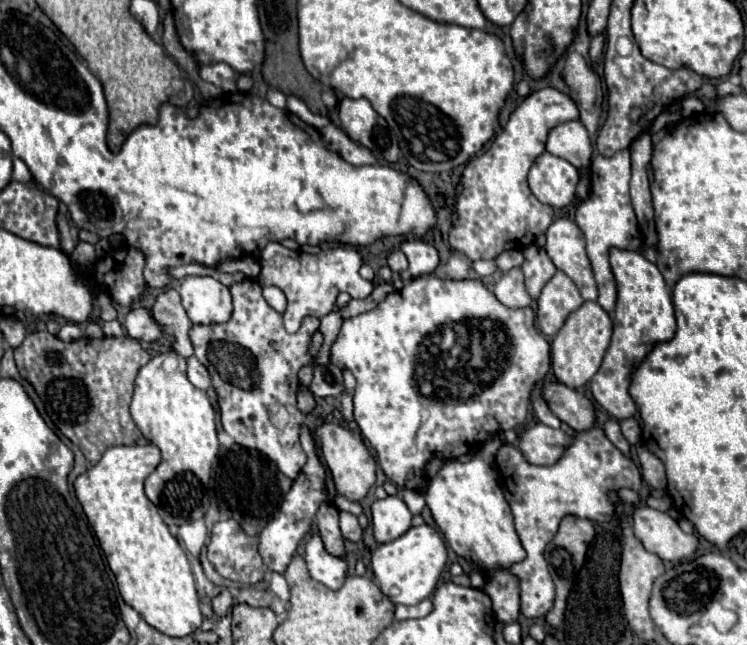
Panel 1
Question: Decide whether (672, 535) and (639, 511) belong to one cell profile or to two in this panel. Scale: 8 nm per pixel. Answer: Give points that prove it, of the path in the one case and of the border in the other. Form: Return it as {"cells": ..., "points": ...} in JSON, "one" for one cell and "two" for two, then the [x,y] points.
{"cells":"one","points":[[665,527]]}

